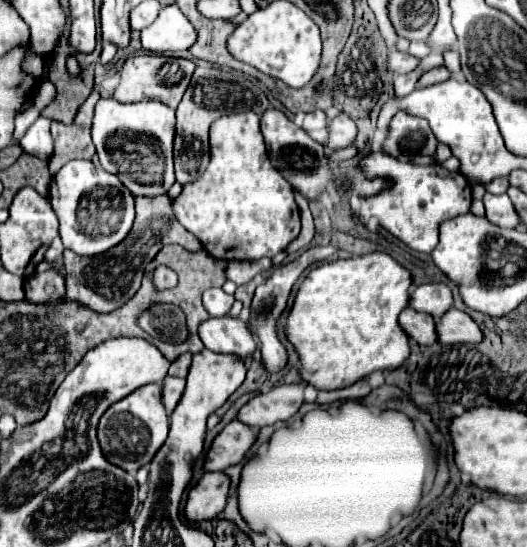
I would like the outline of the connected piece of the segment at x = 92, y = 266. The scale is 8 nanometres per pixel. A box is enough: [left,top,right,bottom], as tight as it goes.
[64,197,202,313]

